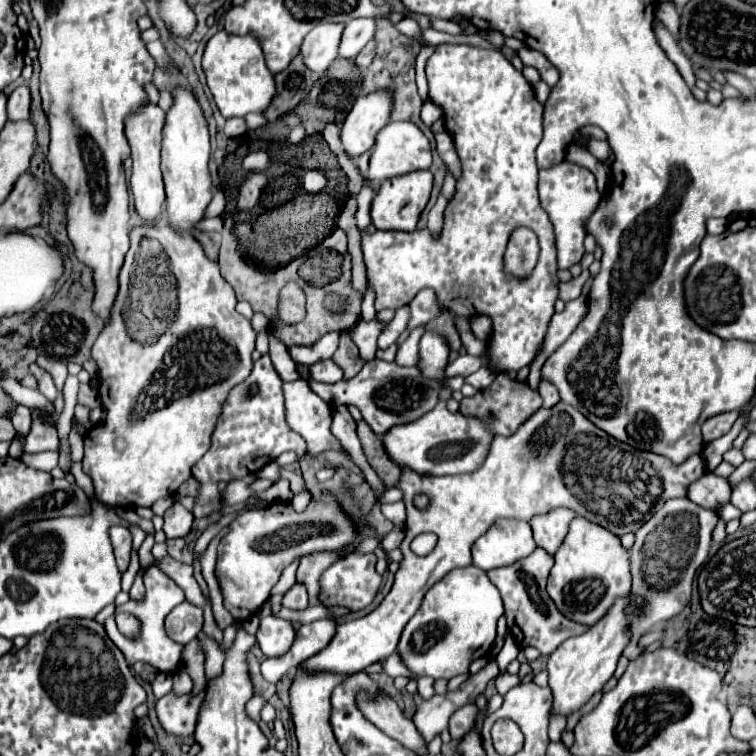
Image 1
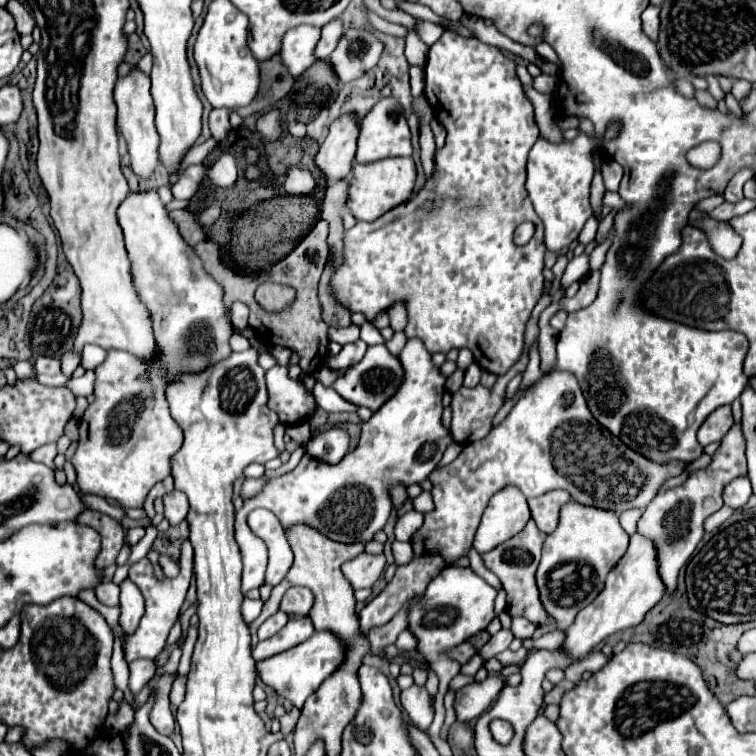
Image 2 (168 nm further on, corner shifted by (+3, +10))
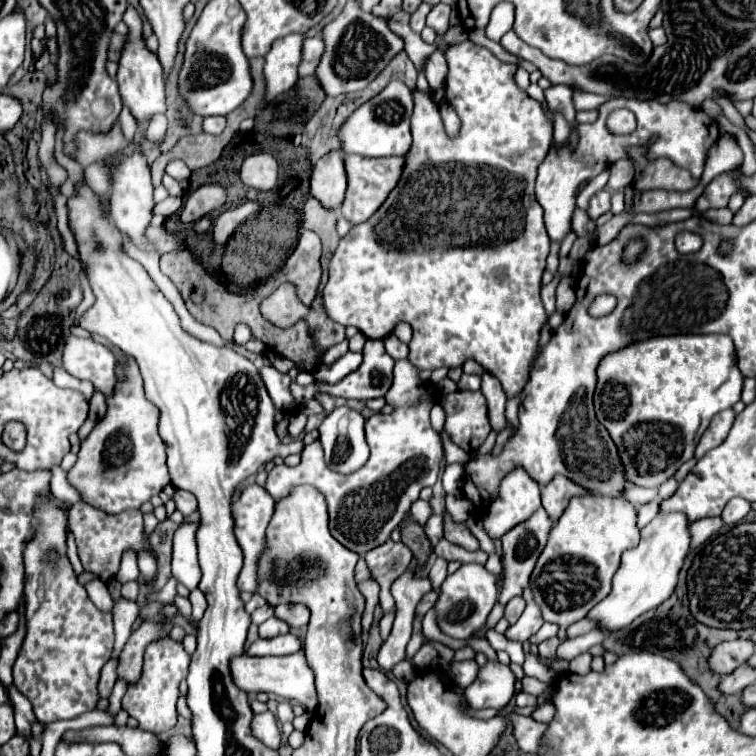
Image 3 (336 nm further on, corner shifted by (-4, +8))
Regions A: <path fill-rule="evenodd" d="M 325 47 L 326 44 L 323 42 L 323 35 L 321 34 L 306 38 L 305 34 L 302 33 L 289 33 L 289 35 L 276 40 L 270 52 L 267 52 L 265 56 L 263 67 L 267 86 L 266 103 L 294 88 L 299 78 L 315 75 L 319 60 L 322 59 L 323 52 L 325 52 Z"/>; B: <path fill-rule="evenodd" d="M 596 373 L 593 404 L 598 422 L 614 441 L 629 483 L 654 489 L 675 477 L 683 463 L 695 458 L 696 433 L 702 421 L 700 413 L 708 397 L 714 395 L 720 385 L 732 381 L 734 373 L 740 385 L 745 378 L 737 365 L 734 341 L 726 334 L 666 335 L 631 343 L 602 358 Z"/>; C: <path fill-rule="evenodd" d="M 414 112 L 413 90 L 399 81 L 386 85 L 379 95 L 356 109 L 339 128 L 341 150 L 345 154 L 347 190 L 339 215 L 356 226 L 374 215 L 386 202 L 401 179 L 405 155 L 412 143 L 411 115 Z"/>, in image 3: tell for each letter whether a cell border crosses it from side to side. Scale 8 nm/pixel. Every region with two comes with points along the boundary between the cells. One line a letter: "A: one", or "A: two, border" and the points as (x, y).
A: two, border (306, 38), (302, 43), (301, 61), (298, 64), (299, 77)
B: one
C: two, border (345, 154), (352, 153), (369, 157), (393, 155), (404, 157)

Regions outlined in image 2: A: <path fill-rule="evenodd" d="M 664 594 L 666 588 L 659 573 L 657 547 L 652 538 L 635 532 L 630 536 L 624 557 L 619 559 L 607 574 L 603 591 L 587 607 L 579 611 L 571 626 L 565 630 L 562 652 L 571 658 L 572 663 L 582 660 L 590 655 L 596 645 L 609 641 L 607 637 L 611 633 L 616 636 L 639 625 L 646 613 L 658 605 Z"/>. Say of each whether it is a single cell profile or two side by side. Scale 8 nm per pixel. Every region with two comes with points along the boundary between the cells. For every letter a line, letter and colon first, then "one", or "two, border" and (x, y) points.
A: one

